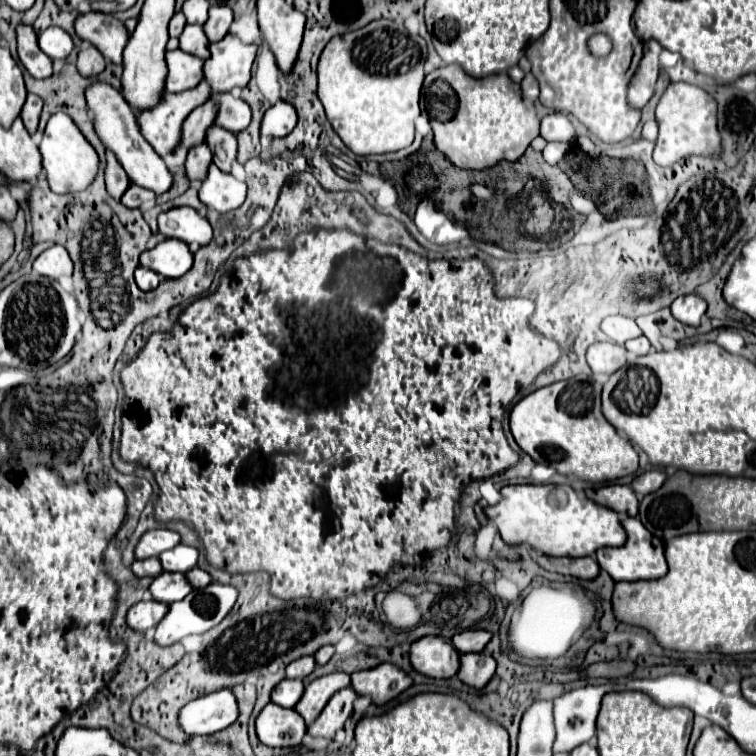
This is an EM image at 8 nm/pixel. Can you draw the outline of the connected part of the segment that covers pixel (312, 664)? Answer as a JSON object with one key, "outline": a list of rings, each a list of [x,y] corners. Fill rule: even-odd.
{"outline":[[[312,655],[300,657],[294,663],[290,663],[290,667],[286,667],[286,677],[290,677],[290,679],[304,679],[314,669],[316,669],[316,659]]]}

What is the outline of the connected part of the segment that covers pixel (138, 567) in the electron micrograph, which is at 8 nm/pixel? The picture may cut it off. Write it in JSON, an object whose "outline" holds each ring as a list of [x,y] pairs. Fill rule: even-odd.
{"outline":[[[144,559],[144,561],[134,561],[132,565],[132,571],[138,575],[138,577],[158,577],[162,573],[162,563],[160,559]]]}

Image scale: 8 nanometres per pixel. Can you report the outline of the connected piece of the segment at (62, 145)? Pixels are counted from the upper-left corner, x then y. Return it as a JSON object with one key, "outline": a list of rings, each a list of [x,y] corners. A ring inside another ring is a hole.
{"outline":[[[56,113],[48,119],[44,137],[40,141],[40,153],[42,153],[44,171],[46,171],[46,181],[48,181],[50,189],[58,195],[60,193],[72,193],[72,191],[82,191],[96,177],[98,155],[66,113]]]}

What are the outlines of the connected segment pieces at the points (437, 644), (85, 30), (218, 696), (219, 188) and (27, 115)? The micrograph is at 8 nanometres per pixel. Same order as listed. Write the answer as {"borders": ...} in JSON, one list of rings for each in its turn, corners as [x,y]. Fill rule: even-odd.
{"borders":[[[[428,635],[412,643],[410,661],[416,671],[434,679],[448,679],[460,671],[460,653],[450,641]]],[[[86,13],[76,19],[74,27],[76,35],[92,43],[110,63],[122,65],[122,51],[130,39],[124,23],[112,15]]],[[[230,689],[194,699],[182,709],[180,723],[190,735],[212,735],[238,721],[238,701]]],[[[214,163],[208,169],[208,177],[200,187],[200,201],[218,213],[236,211],[246,199],[246,183],[238,181],[230,173],[222,173]]],[[[28,93],[26,103],[24,103],[24,107],[22,107],[22,113],[20,113],[20,119],[24,121],[26,129],[28,129],[32,135],[36,133],[38,119],[40,119],[40,111],[42,111],[42,99],[38,99],[38,95],[34,95],[34,93]]]]}

